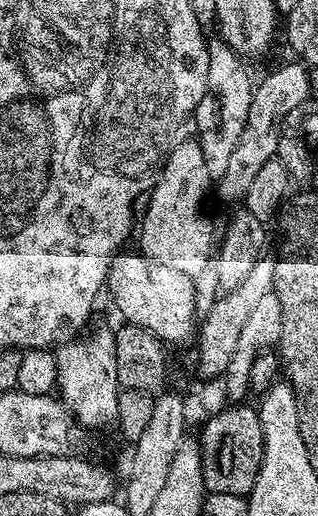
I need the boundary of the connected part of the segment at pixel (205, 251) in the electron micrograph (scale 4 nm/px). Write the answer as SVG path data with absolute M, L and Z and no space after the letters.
M187 138L174 148L172 154L162 164L158 182L149 192L150 204L146 212L141 212L140 227L142 232L138 235L141 254L156 263L172 265L172 269L180 269L180 273L191 277L198 274L206 267L206 262L211 262L212 252L216 247L216 231L206 220L202 212L202 202L206 194L211 194L212 180L208 173L208 165L204 165L203 144Z

